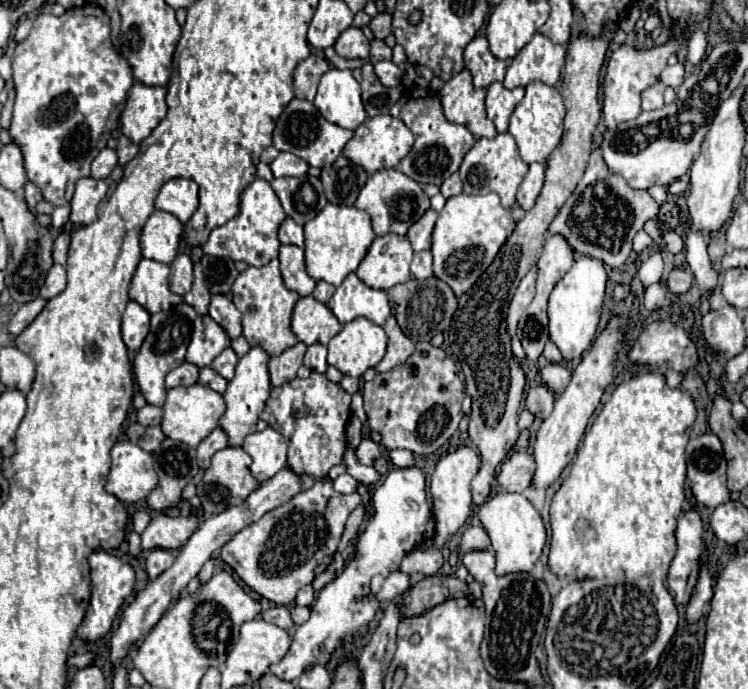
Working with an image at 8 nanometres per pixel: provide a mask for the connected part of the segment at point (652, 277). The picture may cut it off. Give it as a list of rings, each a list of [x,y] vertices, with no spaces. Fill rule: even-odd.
[[[655,251],[647,261],[643,261],[639,265],[639,271],[637,271],[641,283],[645,287],[649,287],[651,283],[657,283],[663,275],[663,257],[661,257],[661,251]]]

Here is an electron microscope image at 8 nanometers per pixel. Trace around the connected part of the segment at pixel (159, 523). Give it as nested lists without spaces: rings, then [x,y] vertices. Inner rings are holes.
[[[159,515],[143,531],[141,547],[145,551],[155,549],[155,547],[179,549],[197,531],[197,527],[199,527],[199,519],[195,515],[187,515],[187,517],[185,515],[179,515],[179,517]]]

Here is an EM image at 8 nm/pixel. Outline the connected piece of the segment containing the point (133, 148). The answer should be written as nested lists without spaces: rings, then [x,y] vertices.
[[[119,137],[119,145],[117,145],[117,155],[119,155],[119,165],[127,165],[139,151],[137,143],[131,143],[127,137]]]

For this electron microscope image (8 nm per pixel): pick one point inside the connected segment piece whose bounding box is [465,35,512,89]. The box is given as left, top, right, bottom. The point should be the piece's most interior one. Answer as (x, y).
(485, 69)

